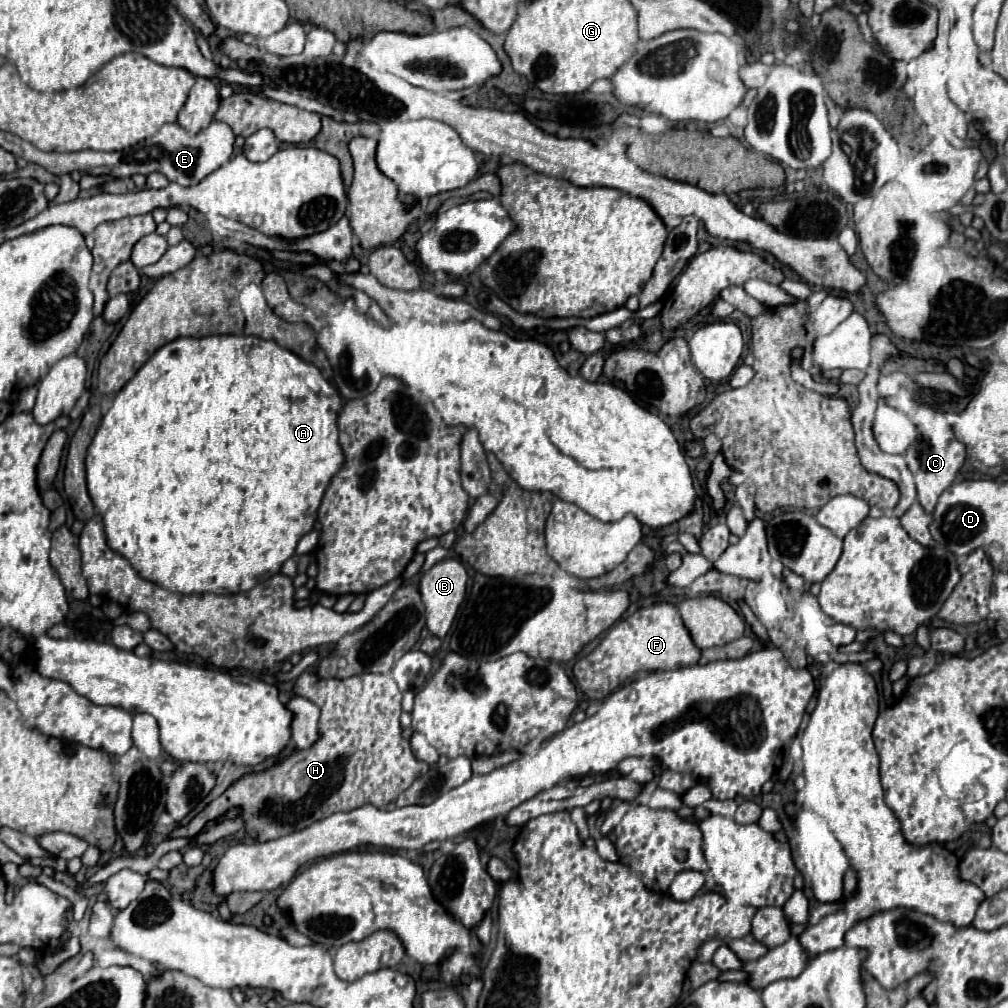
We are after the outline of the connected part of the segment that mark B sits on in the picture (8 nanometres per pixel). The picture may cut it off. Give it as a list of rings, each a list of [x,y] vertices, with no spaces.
[[[447,558],[437,562],[431,570],[423,572],[419,578],[419,594],[425,602],[425,610],[427,610],[427,630],[437,636],[443,638],[447,634],[447,630],[453,624],[453,618],[465,598],[465,588],[467,588],[467,572],[463,568],[463,564],[459,560]]]

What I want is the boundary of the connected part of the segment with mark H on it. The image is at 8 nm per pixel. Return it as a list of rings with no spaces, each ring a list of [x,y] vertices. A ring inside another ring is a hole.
[[[305,672],[293,690],[295,696],[311,700],[321,710],[317,742],[307,750],[295,750],[263,772],[243,774],[187,826],[175,828],[171,838],[193,838],[207,822],[219,820],[231,808],[239,808],[247,836],[259,842],[275,840],[335,812],[351,812],[365,804],[385,810],[417,776],[429,770],[425,762],[413,756],[409,742],[401,736],[401,690],[389,676],[359,674],[345,680],[323,680]],[[287,780],[293,780],[297,790],[283,790]]]

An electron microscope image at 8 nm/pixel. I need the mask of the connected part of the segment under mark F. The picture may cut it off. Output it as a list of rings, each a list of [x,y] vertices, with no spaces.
[[[659,602],[659,604],[651,604],[651,606],[647,606],[647,608],[639,608],[633,616],[627,616],[627,618],[623,618],[619,624],[615,624],[603,638],[601,638],[601,642],[597,644],[597,648],[591,652],[591,654],[587,654],[585,658],[581,658],[581,660],[577,660],[575,662],[575,666],[573,666],[573,676],[575,676],[575,680],[579,682],[579,686],[581,686],[581,690],[591,698],[591,700],[603,700],[603,696],[608,696],[611,692],[617,692],[617,688],[623,688],[623,686],[627,686],[627,684],[631,684],[628,682],[624,685],[623,682],[627,680],[627,678],[631,678],[635,672],[652,672],[649,674],[653,674],[653,670],[669,670],[669,668],[681,668],[681,666],[691,666],[691,664],[695,664],[699,660],[699,650],[695,648],[695,644],[693,644],[693,640],[691,640],[691,636],[689,636],[689,632],[687,632],[687,628],[681,624],[681,618],[679,618],[679,612],[677,612],[677,608],[673,606],[673,604],[667,604],[667,602]]]

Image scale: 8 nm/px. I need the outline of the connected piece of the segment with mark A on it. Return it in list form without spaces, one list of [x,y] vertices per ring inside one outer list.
[[[205,336],[205,338],[177,338],[169,344],[165,344],[163,348],[159,348],[139,370],[137,374],[115,394],[113,398],[113,404],[109,408],[109,412],[103,416],[101,420],[101,426],[87,450],[87,460],[85,460],[85,468],[87,468],[87,490],[89,490],[89,496],[97,508],[97,512],[101,514],[101,520],[103,520],[103,528],[105,528],[105,538],[107,538],[107,546],[125,556],[131,566],[139,572],[141,578],[149,580],[149,582],[155,582],[159,584],[161,588],[165,590],[171,590],[171,592],[181,592],[181,594],[199,594],[199,592],[213,592],[213,594],[235,594],[235,592],[247,592],[251,590],[255,584],[267,580],[269,576],[277,574],[279,568],[283,566],[285,560],[289,560],[293,554],[295,554],[295,548],[297,548],[297,542],[307,534],[311,532],[313,524],[315,524],[315,518],[317,518],[317,508],[323,500],[323,494],[325,494],[325,488],[329,486],[329,480],[339,472],[339,468],[343,466],[343,452],[341,452],[341,446],[339,446],[339,430],[337,430],[337,416],[341,412],[341,394],[321,376],[321,372],[305,362],[303,358],[299,358],[297,354],[277,346],[273,340],[261,340],[257,336]]]

